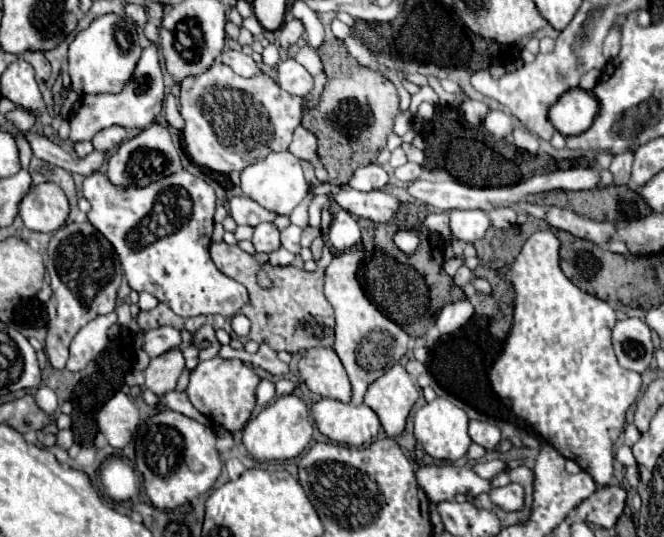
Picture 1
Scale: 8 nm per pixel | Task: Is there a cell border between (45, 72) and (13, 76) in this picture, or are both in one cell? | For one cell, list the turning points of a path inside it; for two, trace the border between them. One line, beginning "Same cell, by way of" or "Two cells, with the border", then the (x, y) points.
Two cells, with the border (20, 57), (23, 60), (29, 62), (31, 66), (33, 66), (35, 71), (35, 80), (38, 82), (39, 85)

